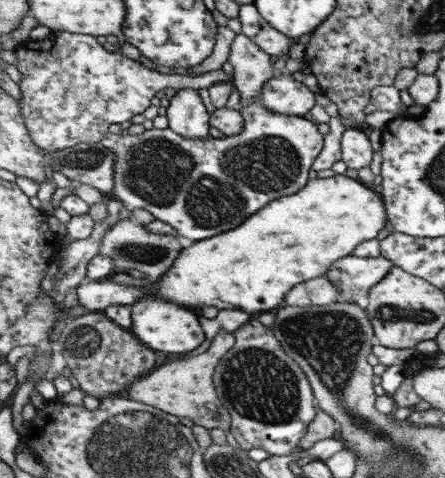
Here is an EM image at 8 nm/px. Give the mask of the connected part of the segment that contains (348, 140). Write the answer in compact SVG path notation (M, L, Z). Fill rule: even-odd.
M356 128L344 129L339 140L341 157L347 168L358 170L368 166L372 158L372 146L368 137Z

